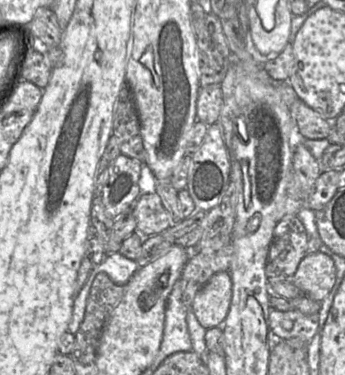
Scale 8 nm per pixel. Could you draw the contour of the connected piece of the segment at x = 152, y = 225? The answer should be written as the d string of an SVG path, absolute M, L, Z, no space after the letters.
M157 193L140 195L132 206L136 232L143 237L160 234L173 225L172 216L164 208Z

